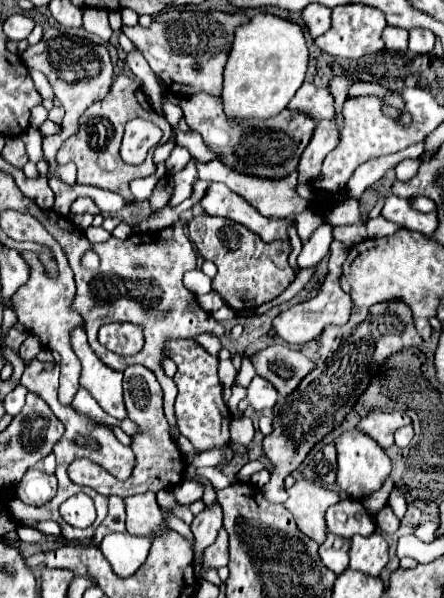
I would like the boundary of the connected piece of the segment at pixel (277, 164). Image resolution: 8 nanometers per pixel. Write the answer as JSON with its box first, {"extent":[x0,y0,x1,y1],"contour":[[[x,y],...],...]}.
{"extent":[180,93,316,177],"contour":[[[206,93],[182,96],[180,108],[189,127],[200,133],[204,143],[216,151],[226,165],[246,169],[246,173],[262,173],[262,177],[284,177],[286,173],[296,171],[300,155],[316,127],[310,115],[290,109],[284,109],[270,119],[228,117],[224,113],[222,97]]]}

